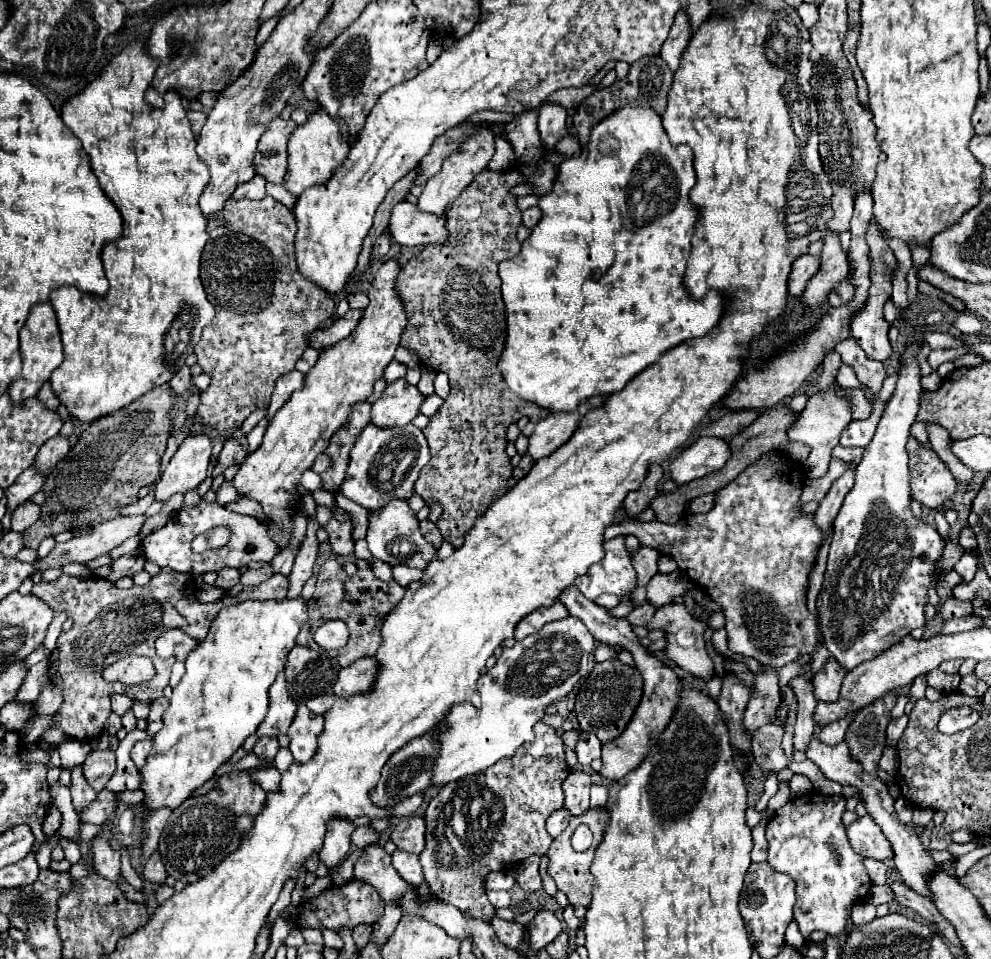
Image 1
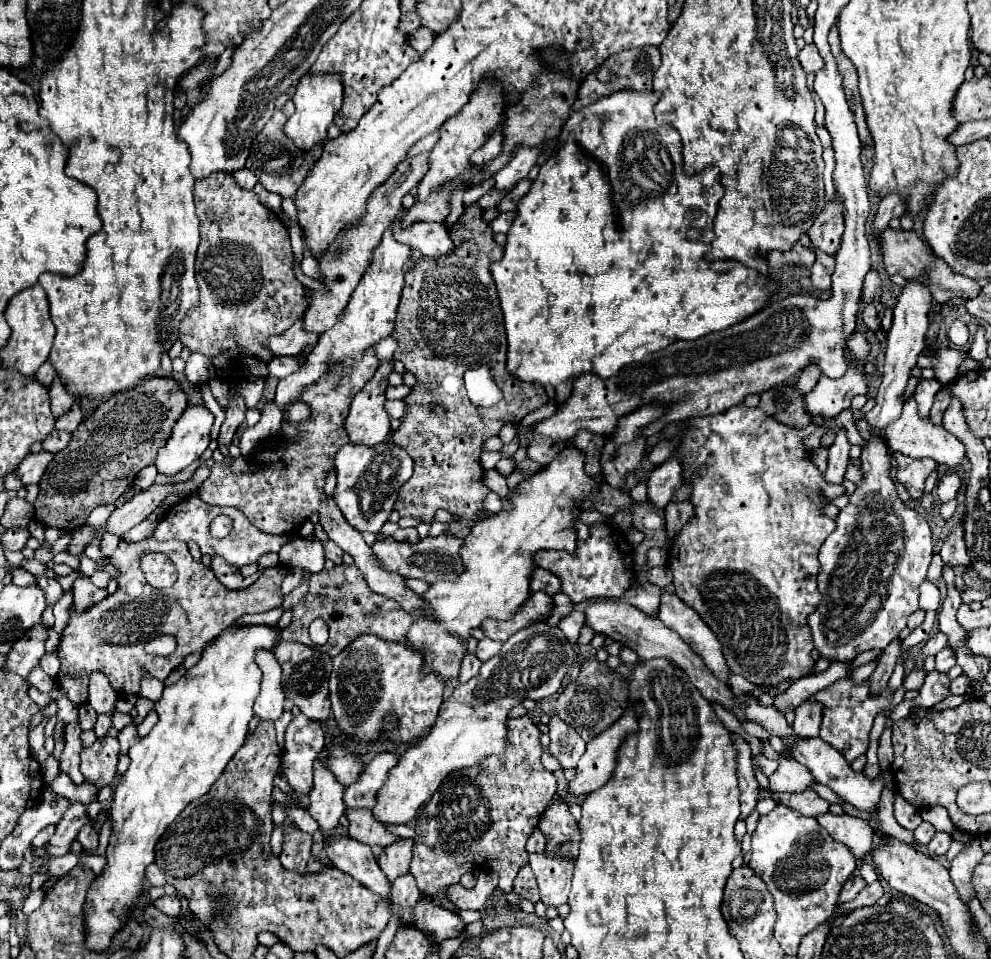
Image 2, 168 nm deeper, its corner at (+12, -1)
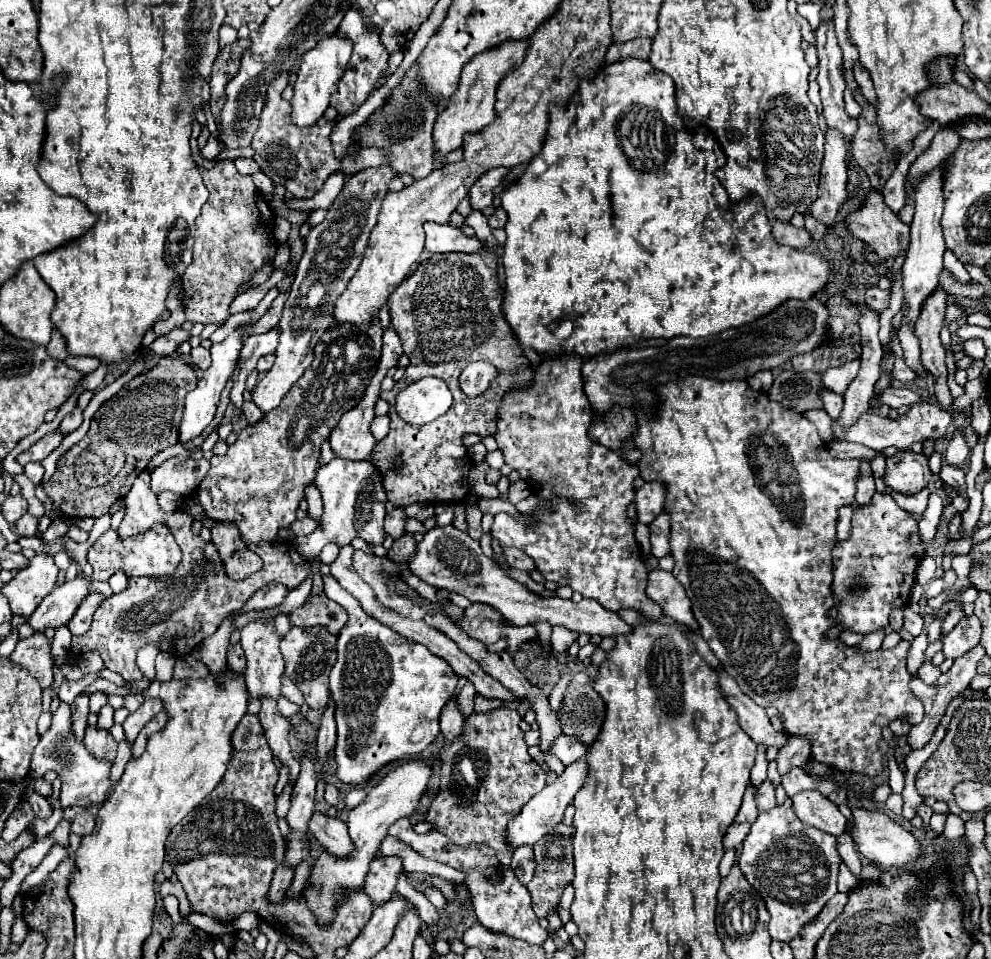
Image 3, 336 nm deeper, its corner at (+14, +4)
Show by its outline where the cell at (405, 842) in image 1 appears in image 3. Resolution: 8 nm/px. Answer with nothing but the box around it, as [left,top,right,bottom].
[364,856,402,906]

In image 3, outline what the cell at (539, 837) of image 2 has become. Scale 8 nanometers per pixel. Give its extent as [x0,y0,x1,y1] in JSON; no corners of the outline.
[510,846,534,884]

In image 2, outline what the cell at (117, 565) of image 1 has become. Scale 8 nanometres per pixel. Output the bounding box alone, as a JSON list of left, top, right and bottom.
[74,573,108,611]

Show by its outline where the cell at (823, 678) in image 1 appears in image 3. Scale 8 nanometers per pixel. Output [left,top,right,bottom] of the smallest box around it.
[776,736,810,776]

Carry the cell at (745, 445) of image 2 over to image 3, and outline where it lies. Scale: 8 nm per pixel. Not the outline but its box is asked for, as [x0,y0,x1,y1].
[632,376,924,778]

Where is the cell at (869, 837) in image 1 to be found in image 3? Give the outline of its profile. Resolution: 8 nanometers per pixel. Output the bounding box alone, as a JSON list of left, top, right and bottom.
[792,790,848,836]

